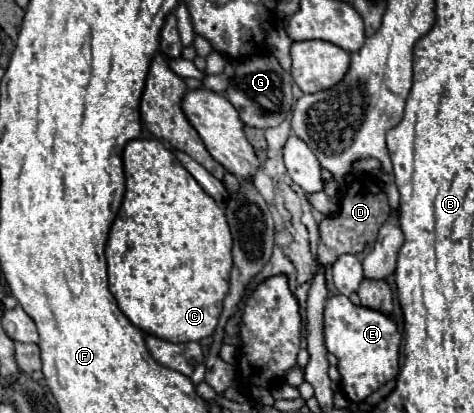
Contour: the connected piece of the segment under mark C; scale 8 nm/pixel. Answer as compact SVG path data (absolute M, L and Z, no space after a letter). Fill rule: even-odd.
M134 139L124 149L126 193L110 227L108 285L120 311L134 327L170 343L188 343L210 337L222 313L232 269L232 235L224 211L182 167L182 163L158 139Z

